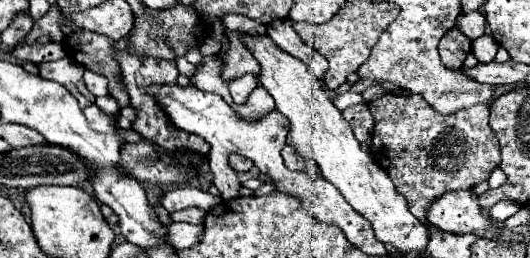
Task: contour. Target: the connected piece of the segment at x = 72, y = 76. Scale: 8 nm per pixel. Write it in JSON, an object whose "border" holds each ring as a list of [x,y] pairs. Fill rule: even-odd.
{"border":[[[64,57],[64,59],[52,61],[52,63],[42,63],[42,65],[38,65],[38,69],[40,69],[38,71],[40,77],[56,81],[56,83],[64,85],[66,89],[70,89],[70,93],[78,99],[78,103],[80,103],[82,109],[94,103],[94,97],[86,89],[84,79],[82,79],[84,67],[78,65],[72,57]]]}

